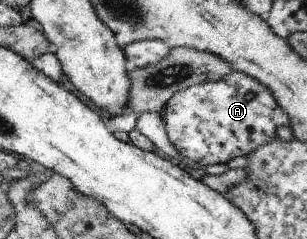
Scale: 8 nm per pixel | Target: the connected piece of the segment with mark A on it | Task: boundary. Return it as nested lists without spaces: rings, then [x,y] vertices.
[[[231,72],[216,82],[197,84],[173,93],[163,106],[162,117],[170,144],[183,157],[201,166],[226,164],[230,159],[248,156],[255,148],[269,143],[276,137],[277,126],[290,125],[288,115],[277,105],[273,94],[254,77],[243,72]]]

